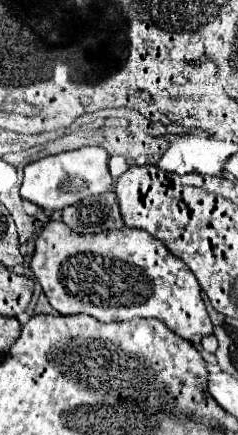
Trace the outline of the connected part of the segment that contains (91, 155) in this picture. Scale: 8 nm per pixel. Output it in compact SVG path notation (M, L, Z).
M87 146L87 148L71 150L71 152L61 152L61 154L31 162L29 166L25 166L21 198L41 206L43 210L63 210L67 206L77 204L85 196L103 194L113 184L107 162L109 162L109 154L99 146Z

